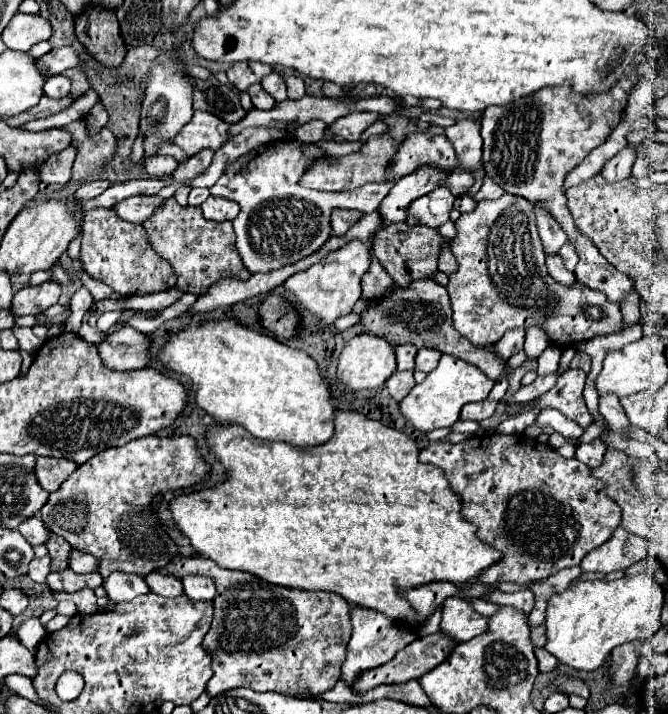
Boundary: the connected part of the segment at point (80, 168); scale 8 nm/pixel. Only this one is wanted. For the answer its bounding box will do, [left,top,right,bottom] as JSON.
[64,119,116,183]

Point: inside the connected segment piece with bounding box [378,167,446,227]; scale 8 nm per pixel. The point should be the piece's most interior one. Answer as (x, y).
(393, 209)

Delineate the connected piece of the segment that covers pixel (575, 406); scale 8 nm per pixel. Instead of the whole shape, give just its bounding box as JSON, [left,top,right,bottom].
[538,369,594,427]

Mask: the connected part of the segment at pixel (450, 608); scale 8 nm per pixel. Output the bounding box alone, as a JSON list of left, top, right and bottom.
[440,597,488,641]

